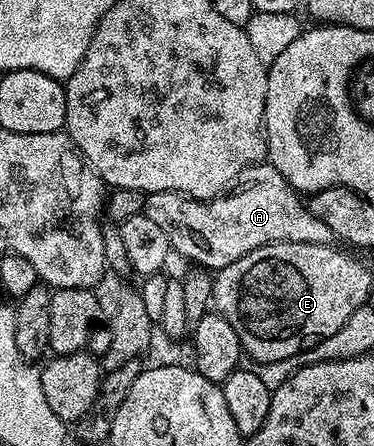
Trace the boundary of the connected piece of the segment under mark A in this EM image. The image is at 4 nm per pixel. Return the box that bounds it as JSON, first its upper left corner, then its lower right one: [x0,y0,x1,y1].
[142,164,335,272]

